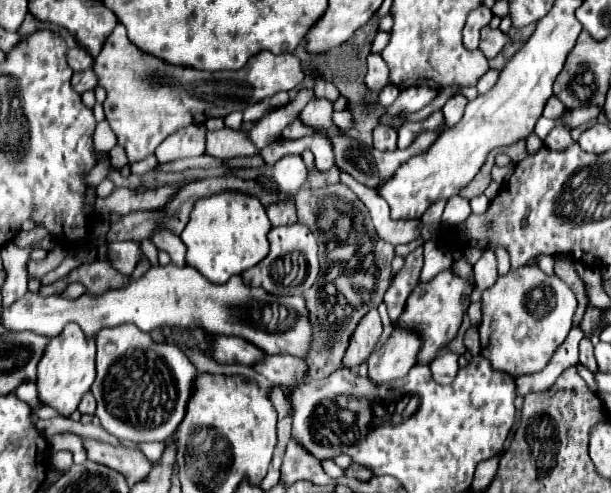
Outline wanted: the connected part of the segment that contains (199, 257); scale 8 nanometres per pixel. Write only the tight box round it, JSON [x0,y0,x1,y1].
[180,191,270,285]

